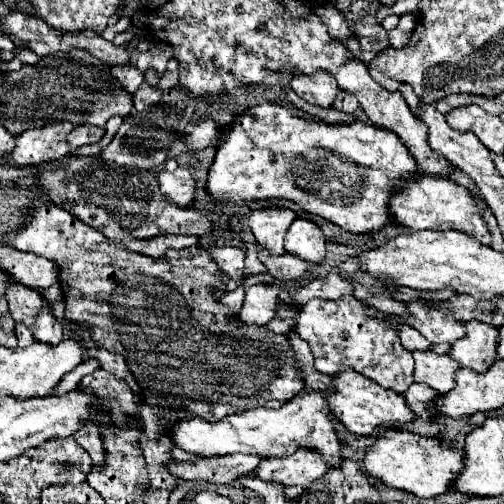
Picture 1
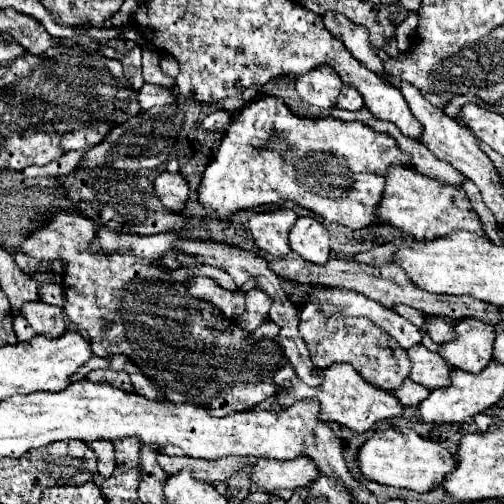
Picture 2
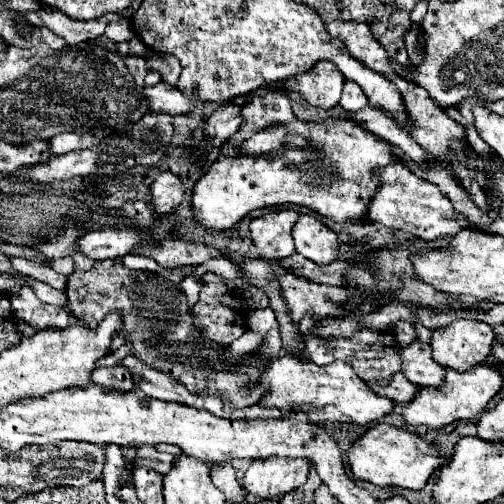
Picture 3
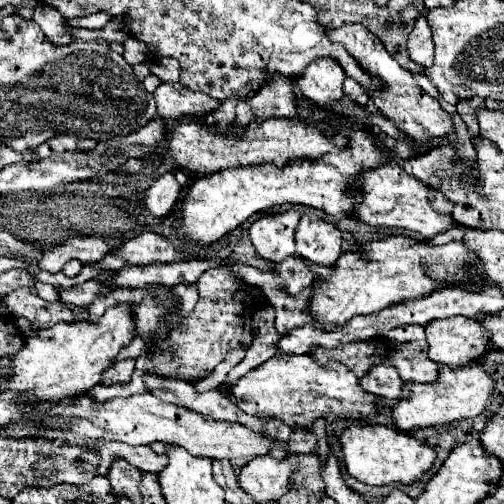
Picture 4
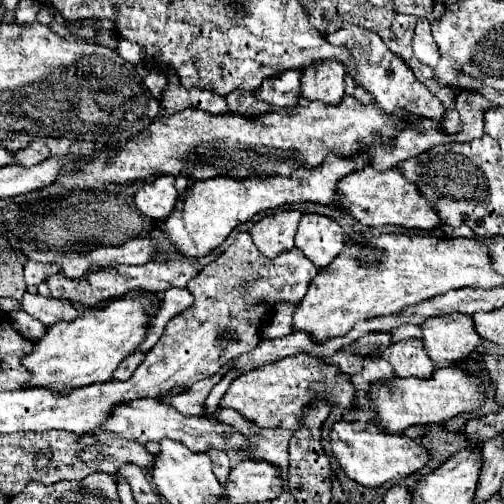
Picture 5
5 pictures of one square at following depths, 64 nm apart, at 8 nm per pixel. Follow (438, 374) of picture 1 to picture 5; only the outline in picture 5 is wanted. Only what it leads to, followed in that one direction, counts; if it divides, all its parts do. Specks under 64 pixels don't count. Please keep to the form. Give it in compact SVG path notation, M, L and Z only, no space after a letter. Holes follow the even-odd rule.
M418 338L390 344L384 350L382 358L392 364L398 378L432 378L434 362L428 358L428 354L424 352L424 344Z

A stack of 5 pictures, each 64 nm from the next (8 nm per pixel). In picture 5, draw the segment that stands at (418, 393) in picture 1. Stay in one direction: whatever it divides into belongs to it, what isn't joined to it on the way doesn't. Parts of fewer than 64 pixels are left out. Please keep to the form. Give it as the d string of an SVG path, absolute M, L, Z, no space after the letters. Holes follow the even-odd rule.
M370 356L364 360L361 376L352 376L352 384L358 390L369 391L373 383L395 378L391 365L380 356Z

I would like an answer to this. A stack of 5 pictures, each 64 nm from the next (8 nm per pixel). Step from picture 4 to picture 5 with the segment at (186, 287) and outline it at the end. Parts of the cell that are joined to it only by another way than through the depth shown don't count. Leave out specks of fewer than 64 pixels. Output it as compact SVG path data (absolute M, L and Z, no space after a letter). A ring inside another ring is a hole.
M170 288L168 292L164 292L162 308L156 314L156 318L152 322L152 328L148 328L147 337L138 347L137 351L147 353L151 350L158 340L160 340L162 330L168 324L168 320L172 318L174 310L176 310L176 314L180 314L180 312L188 310L190 306L192 306L192 294L188 294L186 288Z

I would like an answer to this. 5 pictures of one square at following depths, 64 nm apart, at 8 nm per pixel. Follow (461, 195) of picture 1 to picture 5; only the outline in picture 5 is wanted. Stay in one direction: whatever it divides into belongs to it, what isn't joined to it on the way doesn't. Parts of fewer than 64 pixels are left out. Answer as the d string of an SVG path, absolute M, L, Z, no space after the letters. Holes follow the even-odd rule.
M366 166L360 172L352 172L346 178L338 182L338 194L340 194L340 206L354 216L364 226L402 226L406 230L436 230L440 226L438 212L428 200L420 194L420 190L406 180L398 168L390 168L384 172L378 172L372 166Z

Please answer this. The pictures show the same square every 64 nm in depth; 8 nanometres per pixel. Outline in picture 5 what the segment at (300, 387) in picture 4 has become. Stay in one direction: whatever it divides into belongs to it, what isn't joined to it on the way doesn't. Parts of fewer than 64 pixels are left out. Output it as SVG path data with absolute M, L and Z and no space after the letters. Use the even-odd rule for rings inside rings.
M296 354L266 366L258 366L248 374L236 378L230 384L224 398L220 400L220 406L238 410L246 420L262 428L274 428L280 426L282 422L286 428L298 428L302 424L304 410L318 400L344 410L356 408L354 400L356 388L350 382L352 382L350 376L342 374L340 368L324 364L322 360L312 358L308 354Z

